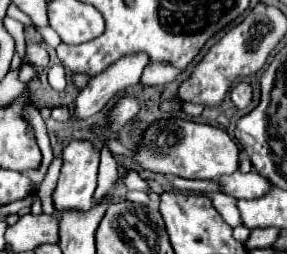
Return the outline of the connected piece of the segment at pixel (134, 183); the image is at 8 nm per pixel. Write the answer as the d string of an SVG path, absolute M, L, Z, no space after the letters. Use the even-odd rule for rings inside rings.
M130 171L123 179L123 183L131 191L139 190L147 194L151 193L151 189L149 188L148 184L135 171Z

